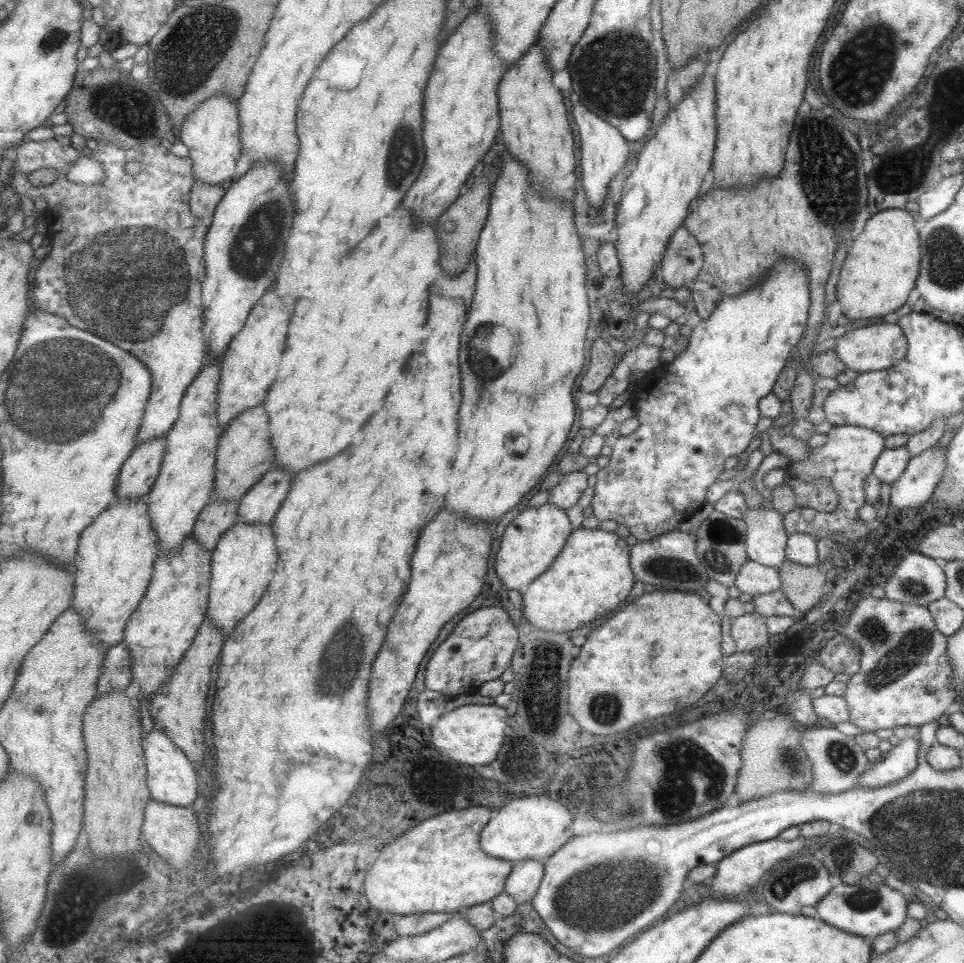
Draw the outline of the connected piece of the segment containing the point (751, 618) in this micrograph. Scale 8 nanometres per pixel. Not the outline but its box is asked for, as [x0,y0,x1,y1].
[730,613,769,652]

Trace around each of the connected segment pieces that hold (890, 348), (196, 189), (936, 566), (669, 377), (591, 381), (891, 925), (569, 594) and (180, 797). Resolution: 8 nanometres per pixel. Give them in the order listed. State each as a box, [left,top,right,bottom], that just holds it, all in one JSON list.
[[833,323,907,373],[191,181,226,226],[882,550,946,607],[591,258,810,542],[580,339,619,392],[815,879,909,938],[525,527,634,632],[142,726,199,806]]

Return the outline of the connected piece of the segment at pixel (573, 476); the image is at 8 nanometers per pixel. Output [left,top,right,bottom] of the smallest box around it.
[548,471,589,510]

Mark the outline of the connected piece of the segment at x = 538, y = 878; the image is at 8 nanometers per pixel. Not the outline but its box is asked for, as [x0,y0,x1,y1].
[505,859,545,904]

